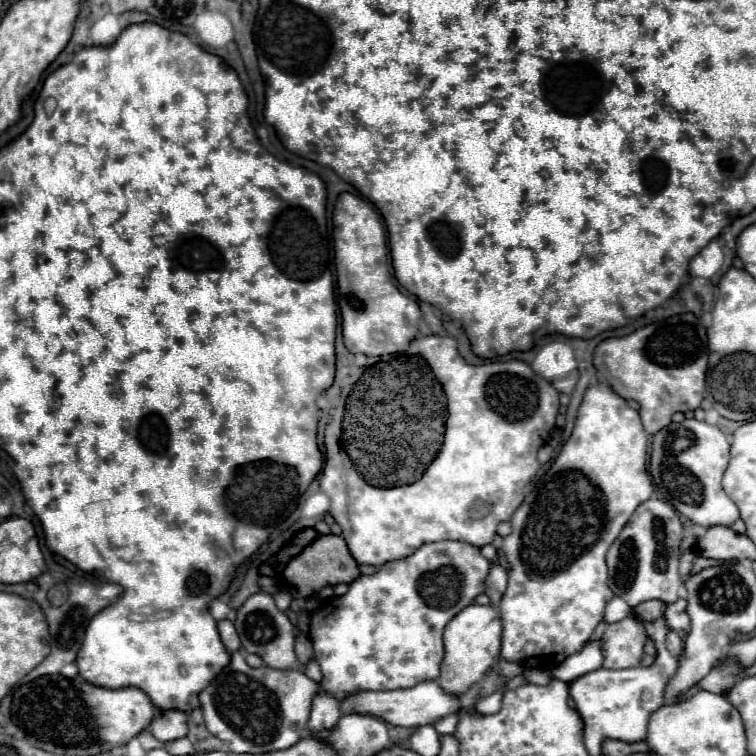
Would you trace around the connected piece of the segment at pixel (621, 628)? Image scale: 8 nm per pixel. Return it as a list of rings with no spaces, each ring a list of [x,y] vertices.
[[[629,615],[617,623],[611,623],[603,635],[605,641],[605,669],[627,669],[641,663],[645,631],[641,623]]]

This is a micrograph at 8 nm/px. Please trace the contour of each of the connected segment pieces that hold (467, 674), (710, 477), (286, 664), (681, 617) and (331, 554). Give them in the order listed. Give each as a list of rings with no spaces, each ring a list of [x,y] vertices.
[[[469,605],[461,613],[457,613],[443,631],[445,657],[441,661],[439,683],[443,689],[451,689],[451,693],[459,693],[459,689],[467,689],[467,685],[475,685],[483,673],[499,659],[501,649],[501,617],[499,609],[493,605]]]
[[[683,419],[681,423],[671,423],[653,437],[653,453],[651,453],[651,475],[661,491],[661,495],[685,517],[689,517],[693,523],[699,523],[703,527],[711,525],[731,525],[735,519],[739,519],[737,505],[725,495],[721,487],[721,477],[729,463],[729,439],[727,435],[705,421],[697,419]]]
[[[265,591],[253,593],[247,603],[243,603],[237,609],[237,617],[235,617],[235,629],[239,633],[241,645],[245,647],[245,651],[259,655],[265,665],[273,667],[273,669],[291,669],[297,663],[293,645],[295,645],[295,627],[289,621],[289,617],[277,609],[273,597]]]
[[[677,599],[675,603],[667,603],[665,605],[665,625],[673,631],[681,631],[681,629],[689,629],[689,617],[685,613],[687,601],[685,599]]]
[[[319,535],[313,543],[309,543],[297,557],[293,557],[285,571],[283,577],[289,585],[289,589],[295,593],[295,597],[305,597],[311,595],[325,585],[337,585],[337,583],[351,583],[355,577],[359,577],[359,567],[355,559],[351,557],[347,543],[339,535]]]

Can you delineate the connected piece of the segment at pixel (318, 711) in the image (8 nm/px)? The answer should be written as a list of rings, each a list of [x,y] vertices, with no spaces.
[[[317,693],[311,703],[311,715],[309,715],[309,729],[313,731],[327,731],[337,725],[341,717],[341,705],[335,697],[329,693]]]

